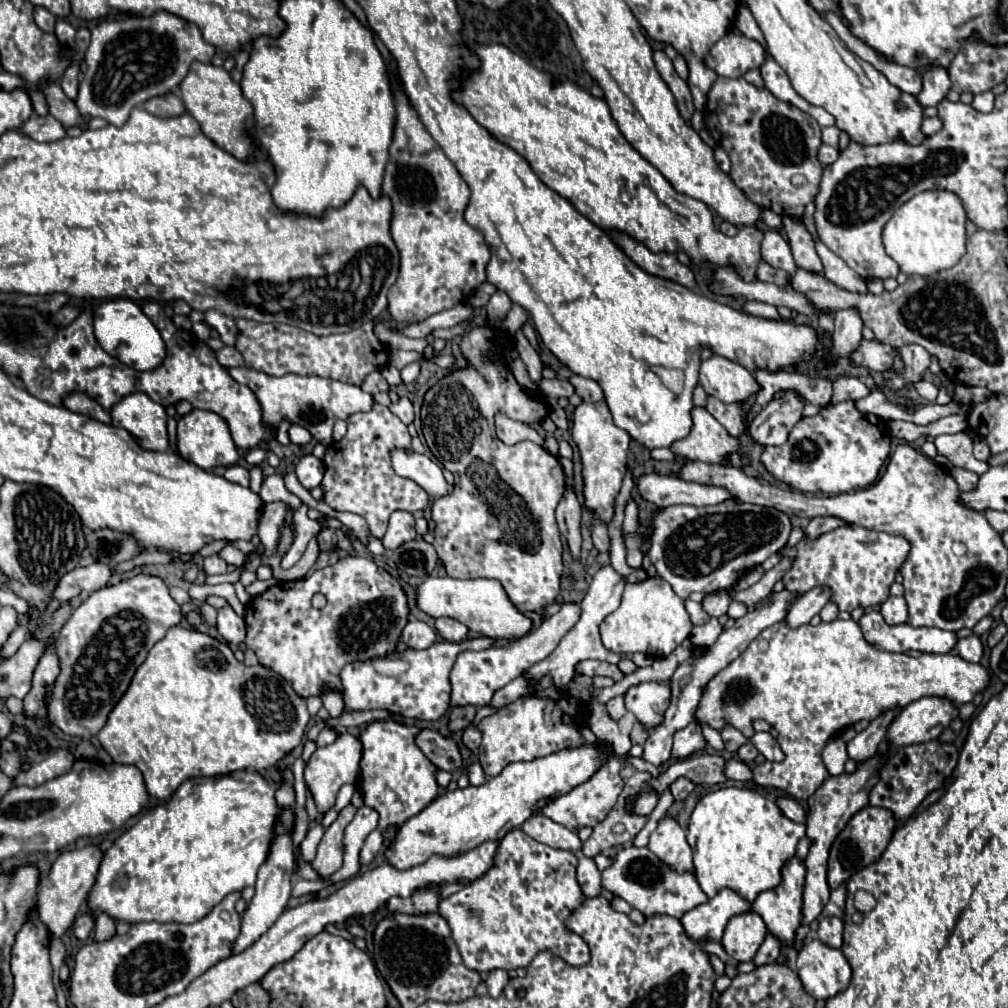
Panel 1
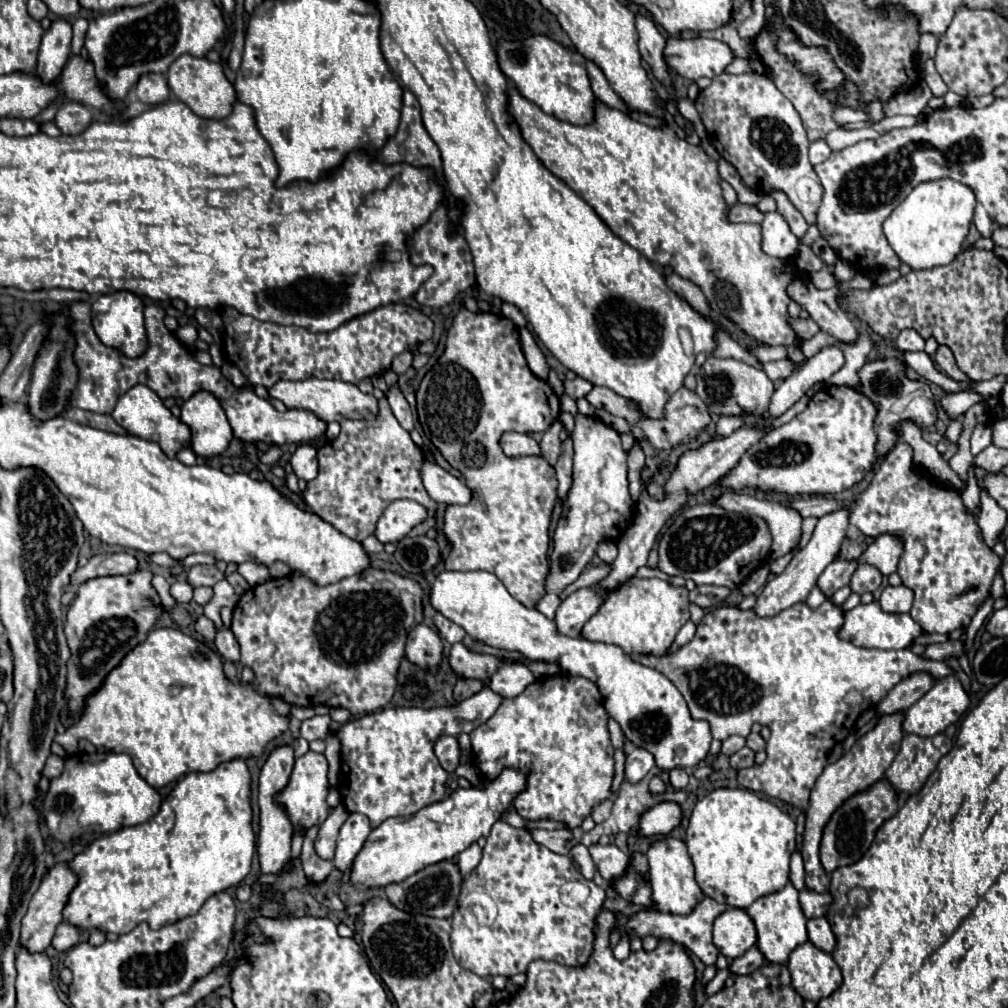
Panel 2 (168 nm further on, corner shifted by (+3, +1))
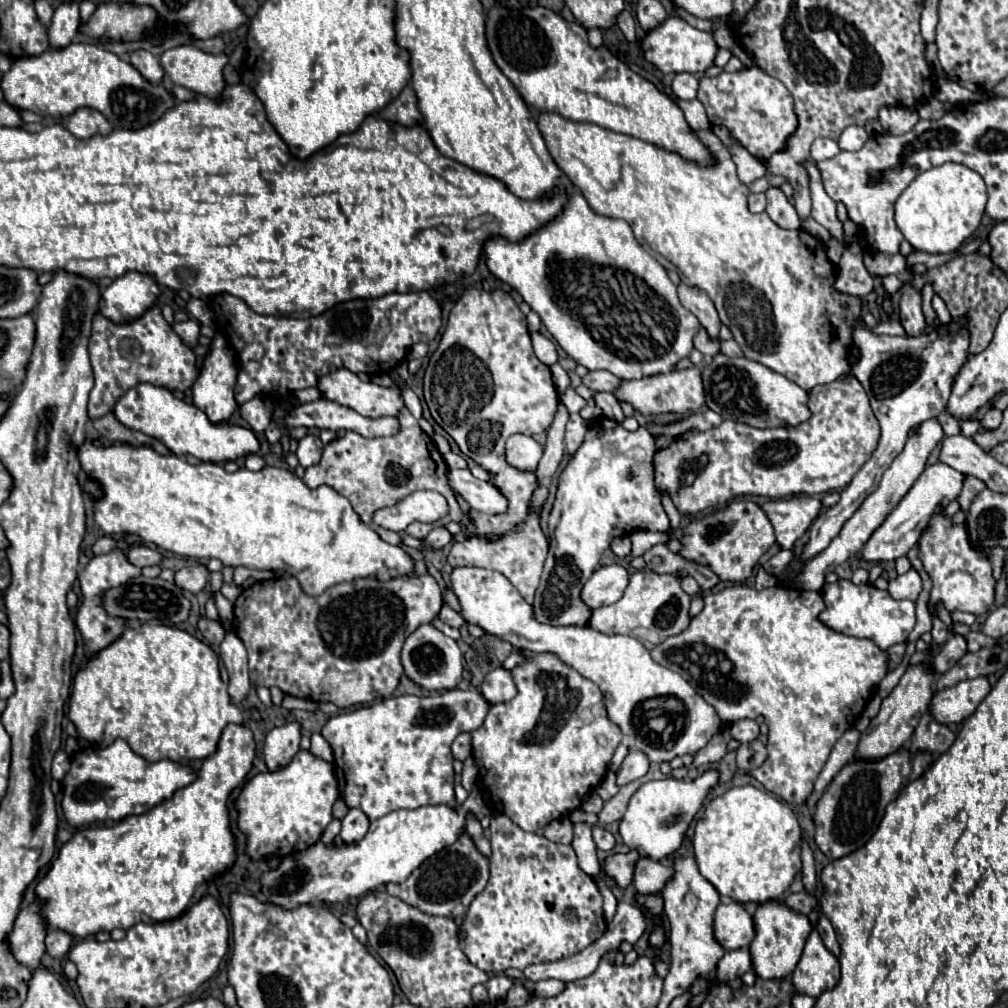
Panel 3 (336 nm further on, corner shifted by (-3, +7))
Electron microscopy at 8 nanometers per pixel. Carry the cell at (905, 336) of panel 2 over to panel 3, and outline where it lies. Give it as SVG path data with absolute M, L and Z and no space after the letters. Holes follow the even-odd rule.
M902 286L900 298L900 322L908 336L924 336L926 334L926 320L920 308L920 294L910 286Z

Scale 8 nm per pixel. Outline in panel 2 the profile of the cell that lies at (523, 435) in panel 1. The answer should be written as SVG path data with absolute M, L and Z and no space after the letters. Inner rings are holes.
M506 432L500 440L502 450L506 456L520 458L520 456L538 456L540 446L530 434L518 434L518 432Z

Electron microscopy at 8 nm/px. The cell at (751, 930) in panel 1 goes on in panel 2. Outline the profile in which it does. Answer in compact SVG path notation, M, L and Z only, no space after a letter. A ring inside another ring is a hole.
M726 908L714 920L714 946L728 960L742 956L756 944L756 928L752 918L740 908Z

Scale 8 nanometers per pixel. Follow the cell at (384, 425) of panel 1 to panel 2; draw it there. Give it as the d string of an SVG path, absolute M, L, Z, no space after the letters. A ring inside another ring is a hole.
M382 398L380 400L380 412L374 420L344 420L340 430L340 436L334 442L324 444L318 450L318 476L314 480L308 482L304 494L306 504L310 506L312 512L316 512L318 516L322 516L326 522L330 522L334 528L338 528L342 534L362 542L366 536L374 534L374 526L378 522L378 518L382 516L384 508L398 498L410 498L420 502L428 512L436 512L438 504L428 496L422 480L420 480L420 468L424 464L424 454L422 450L412 442L410 434L398 424L398 420L394 418L388 400Z

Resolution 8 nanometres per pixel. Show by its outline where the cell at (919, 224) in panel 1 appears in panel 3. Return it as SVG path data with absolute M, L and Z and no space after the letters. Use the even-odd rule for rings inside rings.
M942 164L918 174L894 206L894 220L914 250L928 254L952 252L978 228L986 206L986 184L980 174L962 164Z

